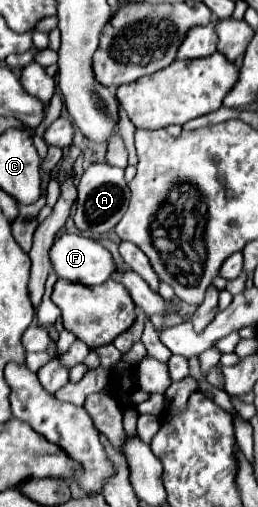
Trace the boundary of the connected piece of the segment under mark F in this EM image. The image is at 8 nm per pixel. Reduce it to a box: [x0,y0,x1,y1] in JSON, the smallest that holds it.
[49,233,115,285]

